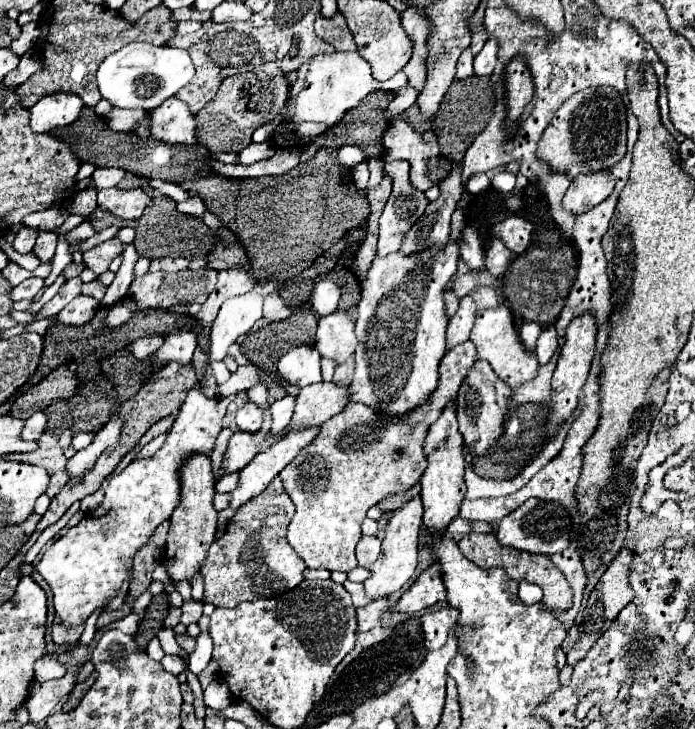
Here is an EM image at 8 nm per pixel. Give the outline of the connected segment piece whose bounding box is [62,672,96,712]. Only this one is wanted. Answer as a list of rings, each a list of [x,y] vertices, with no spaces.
[[[96,672],[92,674],[92,676],[88,676],[84,682],[78,682],[74,688],[72,688],[72,692],[70,692],[70,698],[68,698],[68,702],[62,706],[62,710],[64,712],[70,712],[72,708],[76,708],[76,704],[80,704],[80,700],[84,698],[84,694],[90,690],[90,684],[96,680]]]

